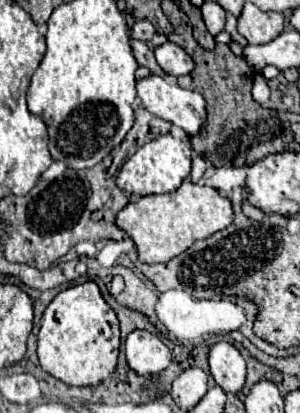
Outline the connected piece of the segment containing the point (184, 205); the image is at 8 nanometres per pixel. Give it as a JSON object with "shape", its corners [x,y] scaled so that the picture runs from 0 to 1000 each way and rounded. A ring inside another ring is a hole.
{"shape":[[[620,433],[580,467],[493,472],[433,487],[407,511],[393,511],[387,545],[447,584],[473,637],[553,637],[620,608],[647,584],[740,559],[773,540],[773,530],[773,496],[753,477],[707,453],[647,448]]]}

